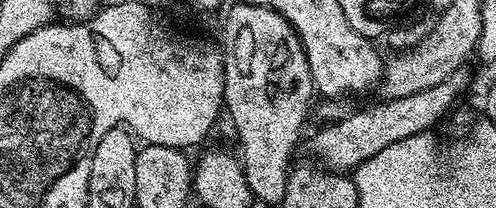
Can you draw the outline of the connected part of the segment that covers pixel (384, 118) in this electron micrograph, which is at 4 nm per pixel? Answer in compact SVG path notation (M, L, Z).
M467 68L455 69L442 83L434 83L434 87L426 87L426 91L414 91L414 95L406 95L406 99L377 100L377 105L368 105L349 117L341 116L333 120L312 141L312 149L325 170L347 174L362 164L366 159L378 155L382 147L390 147L390 143L398 143L402 139L410 139L410 135L429 132L448 113L448 108L460 97L460 92L468 85Z

